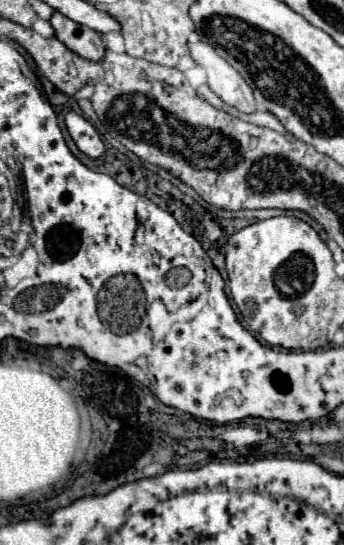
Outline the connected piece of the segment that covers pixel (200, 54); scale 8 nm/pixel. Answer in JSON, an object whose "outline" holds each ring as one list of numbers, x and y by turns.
{"outline":[[193,40,189,42,189,52,193,56,193,60,205,68,207,72,207,80,209,80,209,88,229,106,237,108,239,112,251,114,257,112,257,104,253,98,253,90,249,88,249,84,241,78,241,74,227,62,223,60,211,44]]}

